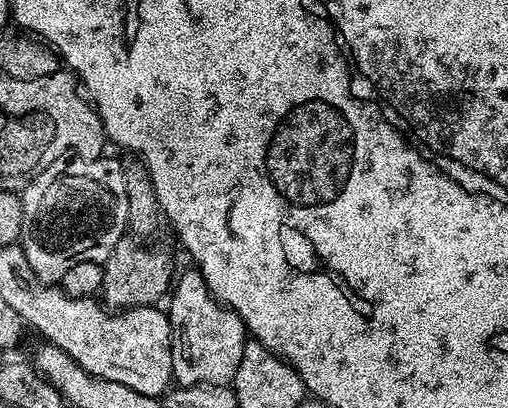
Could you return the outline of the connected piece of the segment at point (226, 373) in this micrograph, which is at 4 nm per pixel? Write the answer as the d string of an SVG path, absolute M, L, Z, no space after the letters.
M196 269L179 274L169 299L170 305L167 305L166 312L170 321L173 380L179 386L185 387L227 386L231 384L240 367L244 345L248 341L248 332L242 319L230 308L222 307L218 300L210 294L201 272Z

